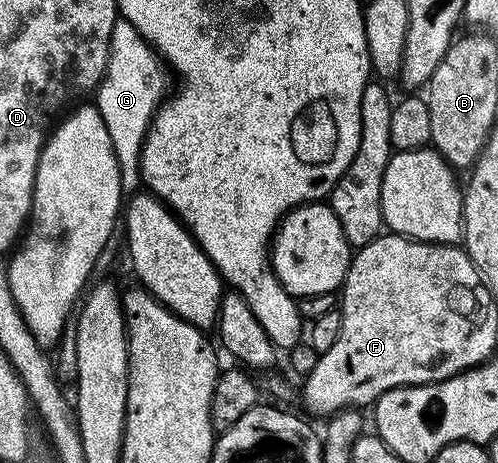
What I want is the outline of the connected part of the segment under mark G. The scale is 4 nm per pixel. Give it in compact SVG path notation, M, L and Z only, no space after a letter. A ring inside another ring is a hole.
M118 18L117 24L111 29L111 41L109 42L109 64L105 66L105 76L102 77L101 83L97 86L95 92L95 106L97 112L103 117L103 125L107 125L107 133L111 133L111 145L115 149L115 161L119 165L121 170L121 190L125 193L133 193L138 190L139 187L139 160L141 157L141 146L145 140L145 134L149 132L149 123L153 120L153 115L157 112L158 107L161 106L163 100L166 98L167 90L165 91L165 86L168 85L170 76L167 74L166 64L163 62L160 55L141 38L140 33L135 30L128 21L123 18Z

